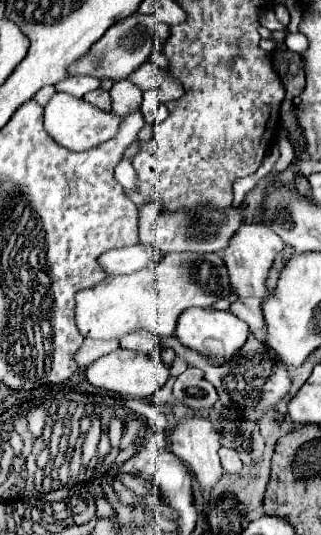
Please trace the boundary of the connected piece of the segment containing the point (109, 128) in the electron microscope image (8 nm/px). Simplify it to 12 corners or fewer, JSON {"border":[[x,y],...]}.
{"border":[[69,93],[45,107],[45,131],[71,151],[101,145],[123,117]]}

